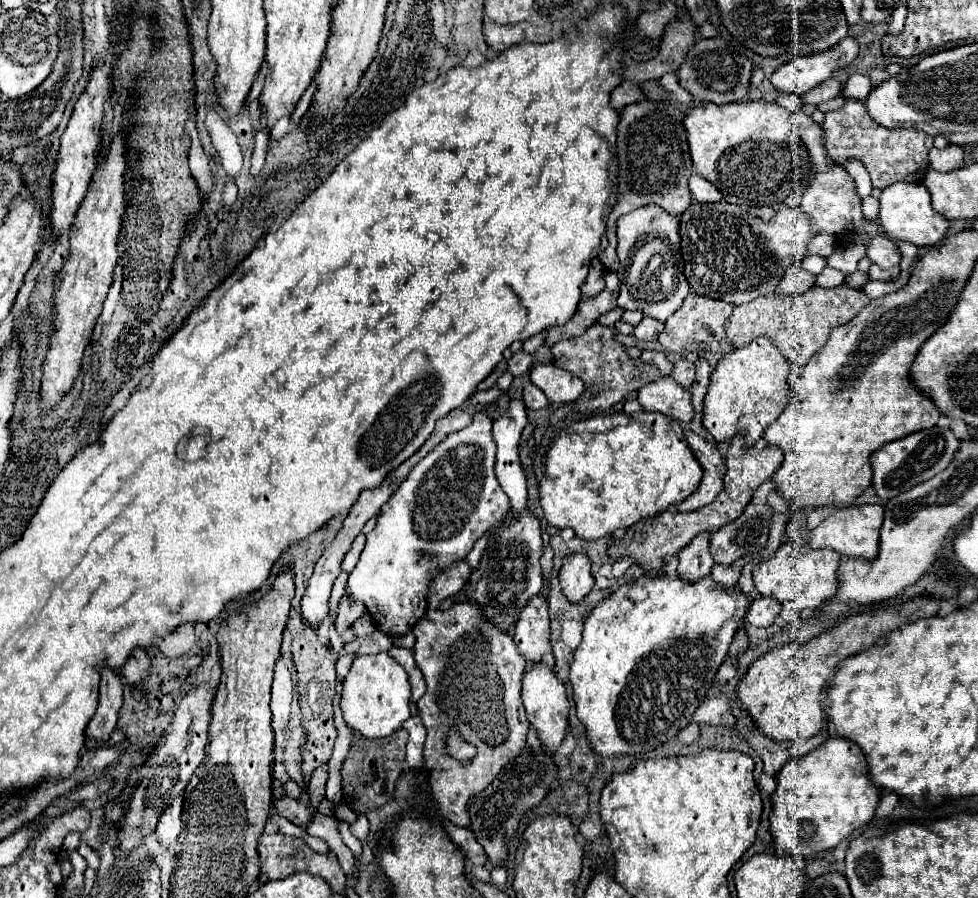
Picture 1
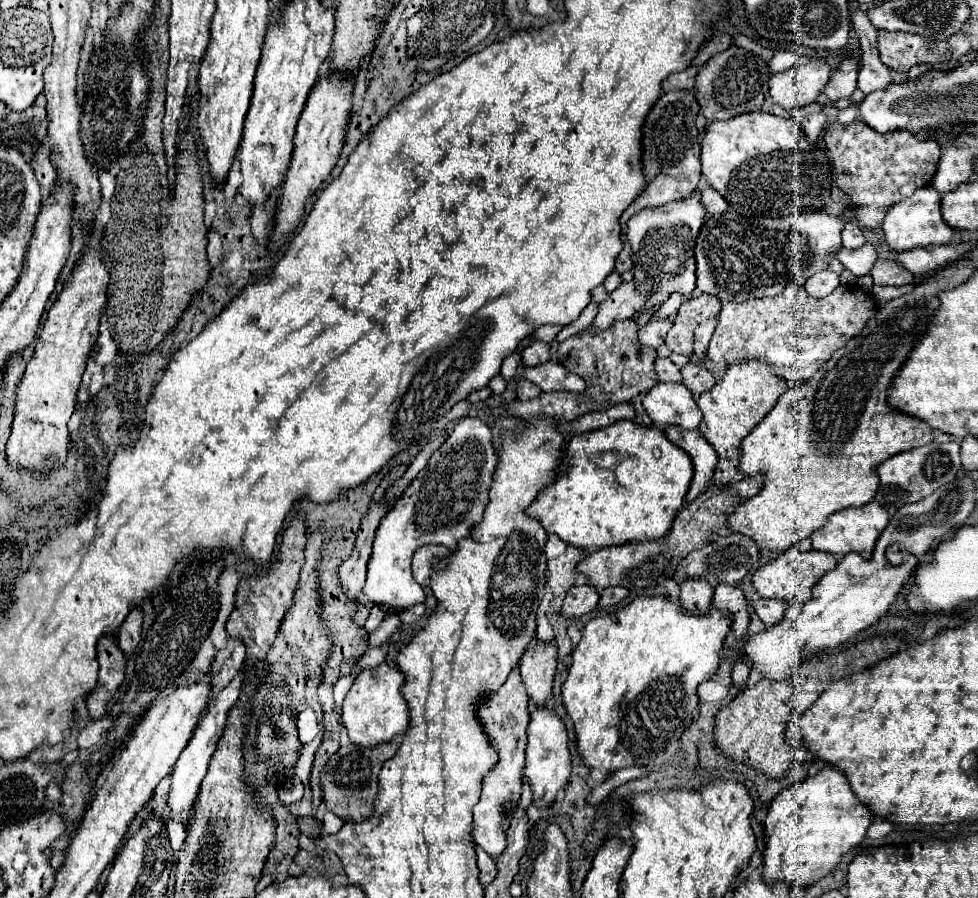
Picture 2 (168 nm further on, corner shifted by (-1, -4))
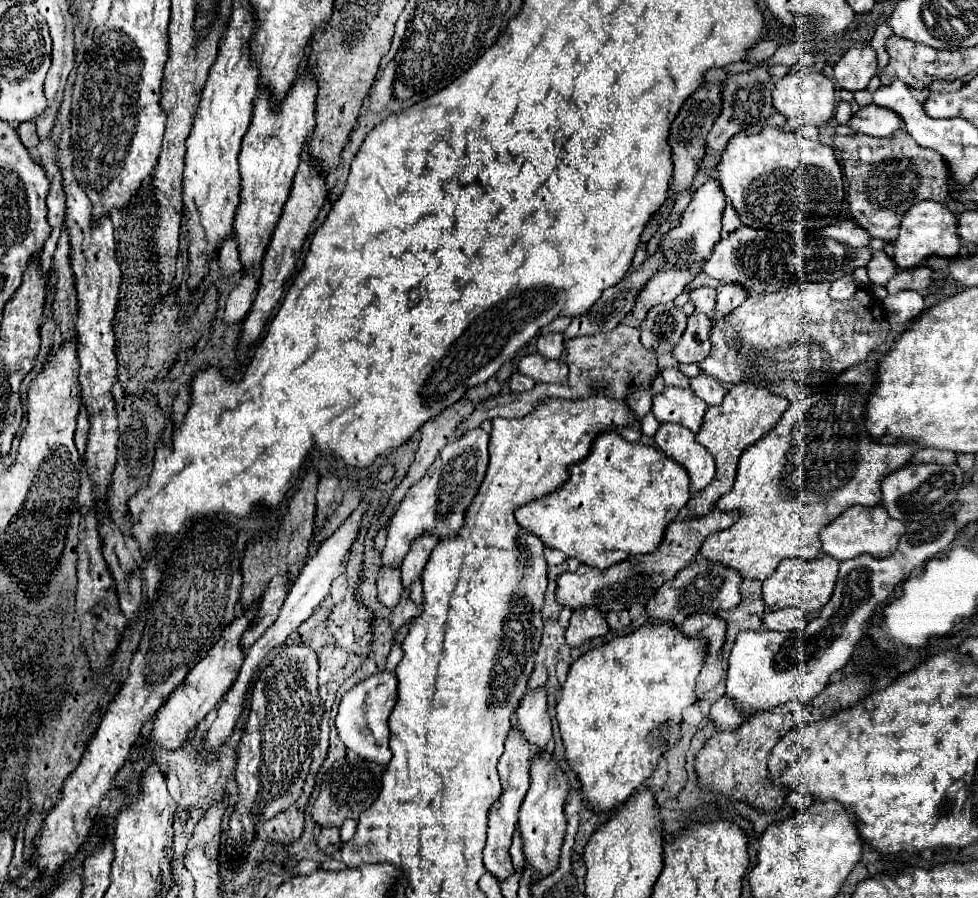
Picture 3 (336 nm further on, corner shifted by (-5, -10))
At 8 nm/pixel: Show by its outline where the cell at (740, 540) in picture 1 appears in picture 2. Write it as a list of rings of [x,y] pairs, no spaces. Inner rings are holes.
[[[726,532],[722,536],[718,536],[714,542],[710,542],[708,546],[688,554],[682,562],[680,562],[680,568],[676,570],[676,582],[684,580],[684,578],[706,578],[712,586],[718,584],[718,582],[724,582],[724,584],[738,584],[750,570],[754,570],[760,562],[760,550],[758,550],[758,544],[740,534],[740,532]]]

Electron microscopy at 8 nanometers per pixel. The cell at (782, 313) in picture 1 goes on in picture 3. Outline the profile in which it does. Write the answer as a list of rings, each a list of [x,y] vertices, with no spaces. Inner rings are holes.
[[[802,282],[802,284],[794,284],[794,286],[790,286],[790,288],[780,288],[778,292],[770,292],[770,294],[750,294],[750,296],[742,302],[742,306],[738,306],[736,310],[732,310],[730,314],[726,314],[726,318],[718,318],[718,320],[716,320],[716,312],[714,312],[714,310],[716,310],[716,290],[714,290],[714,288],[696,288],[696,290],[692,290],[690,302],[694,304],[696,312],[702,312],[702,314],[706,314],[706,316],[712,320],[712,332],[710,332],[712,350],[710,350],[710,354],[698,364],[700,370],[702,370],[702,374],[712,376],[712,378],[716,378],[716,380],[720,380],[720,382],[726,382],[726,384],[750,382],[750,384],[754,384],[754,386],[762,386],[762,388],[770,390],[770,392],[776,394],[776,396],[784,396],[784,398],[788,398],[788,400],[800,400],[800,398],[804,398],[806,394],[818,392],[818,390],[822,390],[824,386],[832,384],[832,382],[838,378],[838,374],[842,374],[844,370],[848,370],[848,368],[860,364],[862,360],[866,360],[866,356],[868,356],[870,352],[874,352],[878,346],[882,346],[882,344],[888,340],[888,336],[890,336],[890,324],[888,324],[888,320],[886,320],[884,314],[882,314],[880,302],[874,300],[866,290],[858,290],[856,296],[854,296],[852,300],[832,300],[830,294],[828,294],[828,290],[830,290],[830,284],[826,284],[826,282]]]

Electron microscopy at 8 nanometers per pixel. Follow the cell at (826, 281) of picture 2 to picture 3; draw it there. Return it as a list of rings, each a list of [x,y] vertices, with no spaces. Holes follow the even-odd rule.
[[[846,274],[840,280],[832,282],[830,296],[836,298],[836,300],[848,300],[848,298],[852,298],[856,294],[856,290],[858,290],[858,284],[854,282],[854,276],[852,274]]]

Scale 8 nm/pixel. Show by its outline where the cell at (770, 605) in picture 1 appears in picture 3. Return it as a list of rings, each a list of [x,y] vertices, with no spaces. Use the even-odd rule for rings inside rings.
[[[782,608],[774,610],[764,618],[764,628],[768,630],[802,630],[806,628],[804,612],[798,608]]]

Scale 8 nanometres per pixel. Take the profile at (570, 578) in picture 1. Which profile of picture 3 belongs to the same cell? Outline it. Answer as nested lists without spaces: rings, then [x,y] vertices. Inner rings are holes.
[[[584,608],[572,614],[564,638],[570,644],[570,648],[578,648],[588,640],[604,636],[606,632],[608,632],[608,624],[602,618],[602,614],[596,612],[596,608]]]

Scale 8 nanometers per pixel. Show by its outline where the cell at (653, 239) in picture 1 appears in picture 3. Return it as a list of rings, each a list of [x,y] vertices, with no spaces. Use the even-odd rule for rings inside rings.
[[[710,178],[708,182],[704,182],[692,196],[690,206],[684,210],[682,222],[678,228],[670,230],[660,246],[664,248],[664,252],[672,252],[672,256],[668,256],[668,266],[672,264],[688,264],[688,260],[700,260],[700,256],[704,256],[704,260],[712,254],[714,244],[720,240],[720,230],[722,230],[722,212],[726,206],[726,196],[720,188],[720,182]]]

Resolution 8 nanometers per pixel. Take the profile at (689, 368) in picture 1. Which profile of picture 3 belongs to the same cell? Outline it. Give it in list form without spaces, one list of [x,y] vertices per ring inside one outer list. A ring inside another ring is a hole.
[[[700,374],[700,376],[692,378],[692,380],[690,380],[690,388],[692,388],[694,394],[696,394],[698,398],[702,398],[708,406],[720,404],[722,398],[724,398],[724,394],[726,394],[724,386],[722,386],[718,380],[714,380],[714,378],[706,376],[706,374]]]

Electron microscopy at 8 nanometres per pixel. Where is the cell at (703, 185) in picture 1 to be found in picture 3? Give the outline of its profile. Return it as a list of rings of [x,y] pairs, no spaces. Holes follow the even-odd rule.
[[[726,204],[726,208],[724,208],[724,218],[722,218],[722,232],[724,232],[724,234],[730,234],[730,232],[734,232],[734,230],[740,228],[740,226],[742,226],[742,222],[740,222],[736,210],[732,208],[732,204]]]

